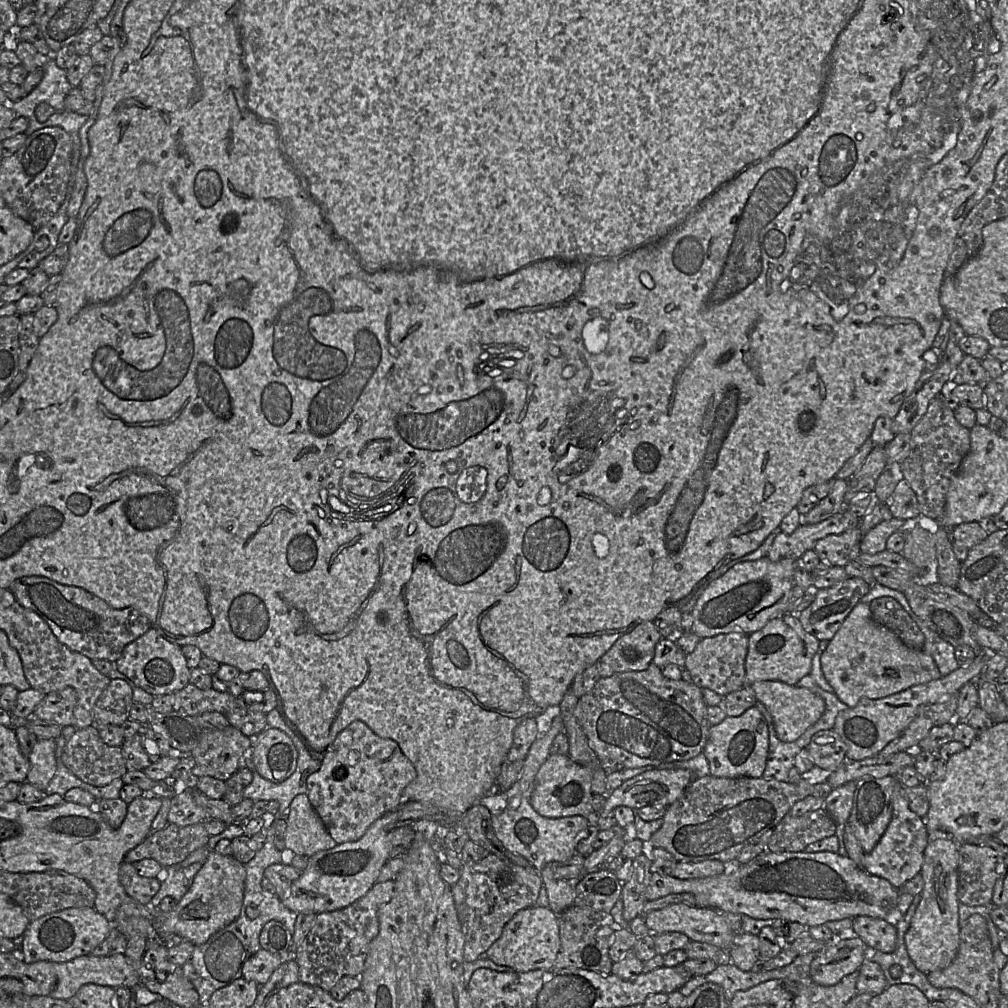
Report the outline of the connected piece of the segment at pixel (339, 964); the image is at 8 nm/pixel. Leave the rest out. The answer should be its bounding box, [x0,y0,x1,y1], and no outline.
[294,880,394,992]

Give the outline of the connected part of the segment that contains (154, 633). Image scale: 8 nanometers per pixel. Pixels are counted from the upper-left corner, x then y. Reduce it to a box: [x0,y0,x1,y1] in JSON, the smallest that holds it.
[116,628,190,696]

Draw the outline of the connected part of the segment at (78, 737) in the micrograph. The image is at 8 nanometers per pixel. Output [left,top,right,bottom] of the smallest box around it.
[62,725,128,787]

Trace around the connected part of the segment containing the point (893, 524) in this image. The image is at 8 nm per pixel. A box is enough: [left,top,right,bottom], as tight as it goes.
[860,516,919,554]

